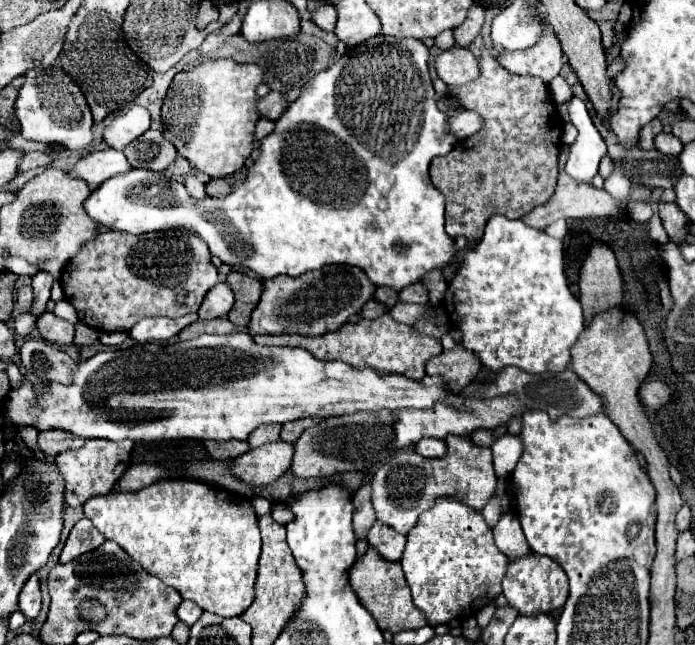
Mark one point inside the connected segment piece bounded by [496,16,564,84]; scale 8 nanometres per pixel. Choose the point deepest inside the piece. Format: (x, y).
(544, 59)

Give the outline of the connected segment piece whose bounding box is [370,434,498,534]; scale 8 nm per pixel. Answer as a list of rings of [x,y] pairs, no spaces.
[[[466,436],[446,438],[448,454],[442,460],[424,458],[416,452],[396,454],[388,464],[380,466],[372,476],[372,506],[376,520],[388,524],[400,534],[408,534],[418,516],[428,510],[438,496],[456,496],[470,504],[474,510],[482,510],[490,496],[496,492],[498,476],[492,468],[490,448],[478,448]]]

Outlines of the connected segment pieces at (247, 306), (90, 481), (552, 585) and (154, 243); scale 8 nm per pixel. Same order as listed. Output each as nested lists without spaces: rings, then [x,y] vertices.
[[[230,272],[226,276],[226,282],[228,282],[228,286],[232,288],[232,292],[236,296],[236,304],[230,310],[228,320],[234,326],[242,326],[244,328],[250,322],[250,314],[252,314],[252,310],[256,308],[256,304],[260,300],[264,284],[262,284],[260,278],[248,276],[244,272]]]
[[[92,438],[86,440],[86,444],[78,450],[68,450],[56,456],[56,466],[60,474],[66,480],[66,504],[68,506],[82,506],[86,500],[94,496],[108,494],[114,486],[114,482],[128,470],[130,466],[130,452],[132,452],[132,442],[130,440],[100,440]]]
[[[530,552],[522,558],[508,562],[508,570],[502,580],[502,594],[508,600],[508,604],[522,616],[550,614],[552,610],[564,606],[568,598],[568,578],[566,572],[560,568],[560,564],[556,564],[552,558]]]
[[[182,230],[140,236],[132,236],[126,232],[98,234],[92,242],[86,242],[80,248],[76,258],[70,260],[60,276],[64,300],[76,308],[78,320],[92,328],[98,328],[100,332],[128,332],[138,320],[146,316],[180,318],[184,314],[198,312],[204,294],[218,282],[220,278],[210,262],[208,246],[204,246],[202,240],[194,234],[184,234]]]

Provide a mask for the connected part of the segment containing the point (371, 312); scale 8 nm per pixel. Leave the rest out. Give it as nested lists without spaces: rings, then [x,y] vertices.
[[[372,298],[372,300],[368,300],[368,304],[364,304],[364,308],[362,308],[360,314],[362,314],[364,318],[380,318],[380,316],[386,314],[386,312],[388,312],[388,308],[384,308],[378,300]]]

